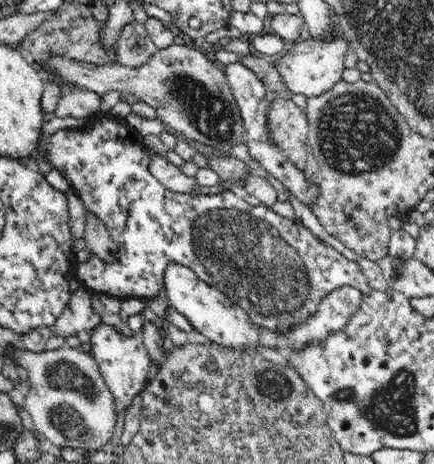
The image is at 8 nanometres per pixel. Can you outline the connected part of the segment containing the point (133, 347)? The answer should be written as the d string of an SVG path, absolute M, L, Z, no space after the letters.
M97 325L91 329L90 338L91 350L89 351L95 361L99 363L99 371L103 375L104 382L108 390L115 398L116 414L122 410L128 409L135 396L143 392L143 387L147 384L147 374L151 366L151 357L143 344L143 337L137 338L119 334L115 327L111 325Z

